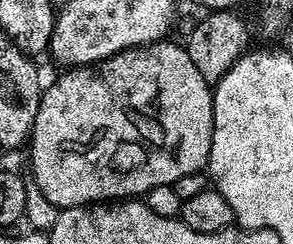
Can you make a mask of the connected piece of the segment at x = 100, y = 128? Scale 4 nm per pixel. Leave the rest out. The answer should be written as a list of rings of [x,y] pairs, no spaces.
[[[162,41],[159,43],[148,43],[146,47],[132,47],[126,51],[120,51],[105,59],[103,62],[88,67],[74,67],[66,70],[65,75],[61,75],[53,84],[46,86],[41,93],[41,100],[39,101],[39,113],[35,113],[35,125],[33,126],[33,134],[30,135],[27,144],[27,152],[29,151],[29,163],[33,166],[33,179],[31,175],[31,183],[37,191],[42,195],[44,202],[48,206],[64,209],[67,207],[88,207],[90,203],[104,203],[106,201],[120,201],[123,199],[131,199],[134,197],[145,197],[148,191],[153,191],[156,187],[165,187],[165,189],[172,188],[175,181],[179,181],[179,177],[187,177],[187,173],[202,173],[209,166],[209,154],[211,153],[211,133],[213,132],[213,87],[207,80],[200,75],[199,69],[195,69],[195,64],[192,63],[191,57],[185,52],[184,46],[180,42],[169,43],[170,41]]]

